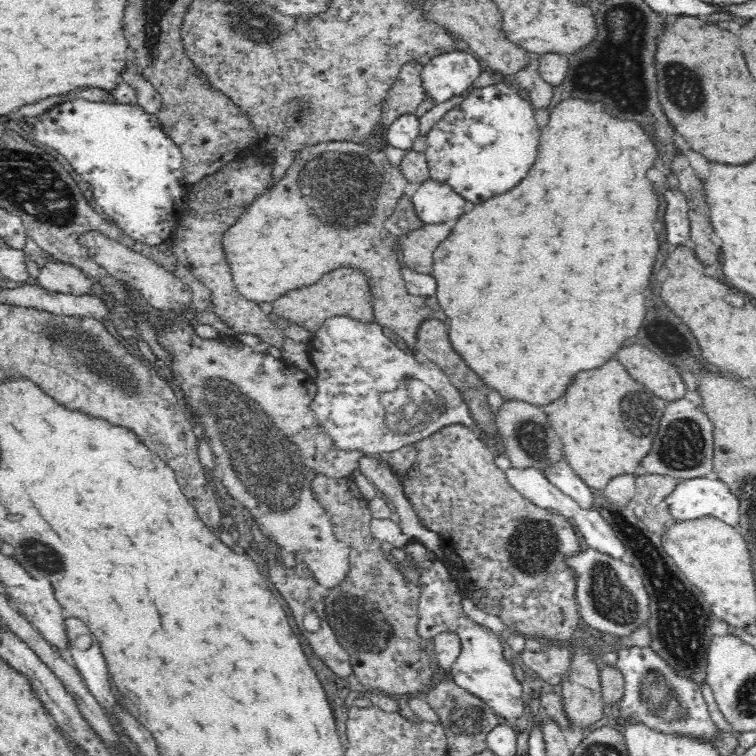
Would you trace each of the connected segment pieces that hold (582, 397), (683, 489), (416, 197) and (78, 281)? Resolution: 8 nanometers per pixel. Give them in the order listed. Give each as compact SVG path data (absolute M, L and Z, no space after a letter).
M610 358L600 368L576 374L566 392L543 409L573 471L589 487L603 489L616 474L639 473L640 458L657 434L667 403L634 380L616 358Z
M683 479L665 502L670 515L679 521L712 516L730 526L738 524L738 500L720 479Z
M428 179L410 197L415 211L424 224L456 221L464 214L466 199L446 182Z
M48 261L39 268L36 284L56 293L89 295L94 279L77 266L62 261Z

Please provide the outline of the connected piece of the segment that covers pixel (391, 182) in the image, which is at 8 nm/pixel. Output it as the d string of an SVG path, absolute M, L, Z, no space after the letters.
M347 140L319 142L304 149L290 165L285 177L252 201L248 210L224 233L225 258L234 287L246 299L272 303L294 288L314 284L322 274L338 266L364 270L370 280L373 319L398 334L406 342L406 352L417 352L417 334L420 326L430 319L431 310L424 298L408 294L403 277L401 241L392 237L383 226L397 202L406 196L408 182L403 170L394 167L383 150L366 149Z

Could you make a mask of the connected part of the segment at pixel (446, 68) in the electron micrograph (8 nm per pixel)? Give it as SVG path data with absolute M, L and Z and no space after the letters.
M456 50L432 57L422 65L421 79L428 96L436 104L454 95L465 94L486 69L472 52Z

